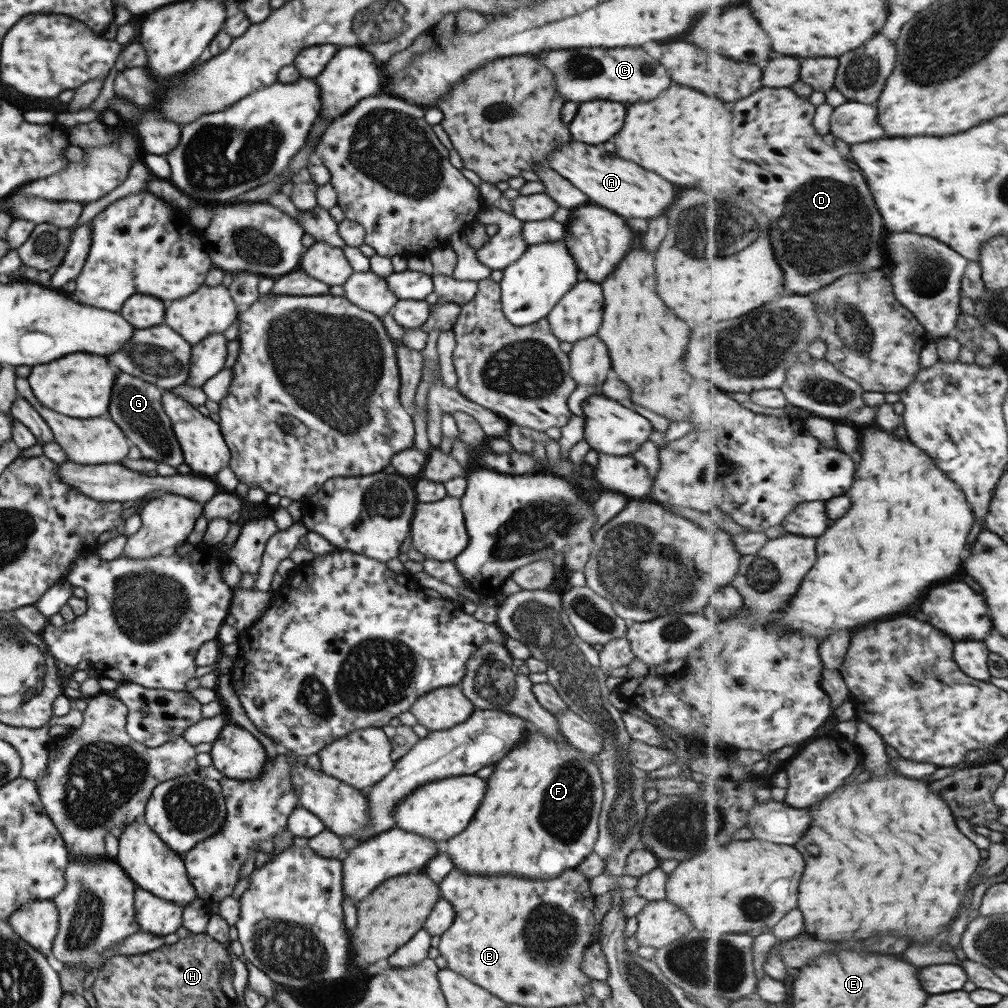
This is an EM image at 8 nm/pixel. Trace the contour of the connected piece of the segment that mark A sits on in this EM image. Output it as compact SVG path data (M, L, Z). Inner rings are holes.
M570 142L564 148L558 148L556 152L552 152L548 162L550 162L550 168L554 168L560 176L570 180L576 188L580 188L592 202L612 210L622 218L644 218L644 220L658 218L678 198L676 184L670 184L658 174L648 172L636 166L634 162L622 160L596 146Z

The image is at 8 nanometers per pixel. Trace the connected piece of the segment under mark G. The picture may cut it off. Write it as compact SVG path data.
M120 374L116 380L116 388L112 392L108 418L112 418L120 426L124 436L128 438L133 447L138 446L140 454L144 458L150 458L150 460L176 468L176 466L184 464L184 456L182 456L182 449L172 430L170 417L164 410L162 392L163 390L158 386L150 384L138 376Z

